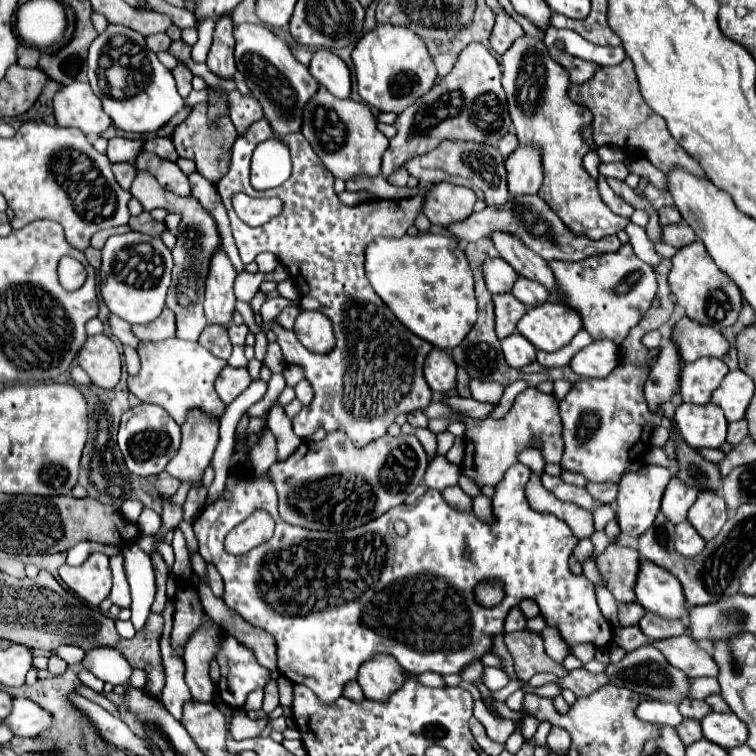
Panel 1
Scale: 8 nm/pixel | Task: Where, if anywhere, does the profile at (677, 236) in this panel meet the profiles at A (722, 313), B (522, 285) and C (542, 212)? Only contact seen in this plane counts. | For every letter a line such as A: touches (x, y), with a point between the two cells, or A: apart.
A: touches (686, 244)
B: apart
C: apart

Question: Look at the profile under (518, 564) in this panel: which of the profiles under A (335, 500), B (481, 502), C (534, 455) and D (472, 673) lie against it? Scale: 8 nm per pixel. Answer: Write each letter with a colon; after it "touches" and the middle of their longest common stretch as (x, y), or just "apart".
A: touches (319, 530)
B: touches (479, 517)
C: touches (525, 465)
D: touches (468, 664)

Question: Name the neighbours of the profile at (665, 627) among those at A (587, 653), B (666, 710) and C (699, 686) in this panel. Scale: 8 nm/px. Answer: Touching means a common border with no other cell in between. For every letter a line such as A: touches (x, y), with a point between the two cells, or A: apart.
A: apart
B: apart
C: apart

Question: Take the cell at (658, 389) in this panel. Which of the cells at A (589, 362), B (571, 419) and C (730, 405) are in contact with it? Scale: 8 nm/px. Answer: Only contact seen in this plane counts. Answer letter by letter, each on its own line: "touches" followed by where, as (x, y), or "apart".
A: apart
B: touches (644, 385)
C: apart

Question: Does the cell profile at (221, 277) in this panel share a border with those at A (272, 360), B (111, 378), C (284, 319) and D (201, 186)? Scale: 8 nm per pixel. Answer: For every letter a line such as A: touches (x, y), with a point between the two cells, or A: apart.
A: apart
B: apart
C: apart
D: touches (226, 253)

